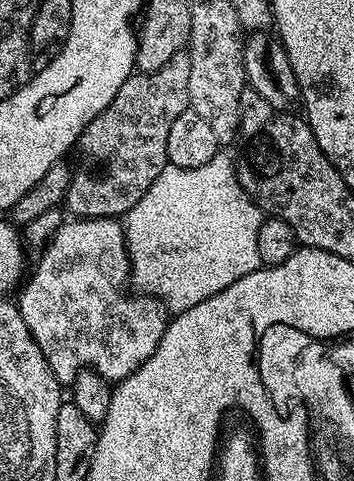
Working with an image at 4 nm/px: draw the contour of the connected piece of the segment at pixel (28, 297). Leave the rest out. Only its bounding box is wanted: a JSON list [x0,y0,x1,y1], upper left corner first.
[18,218,169,385]

